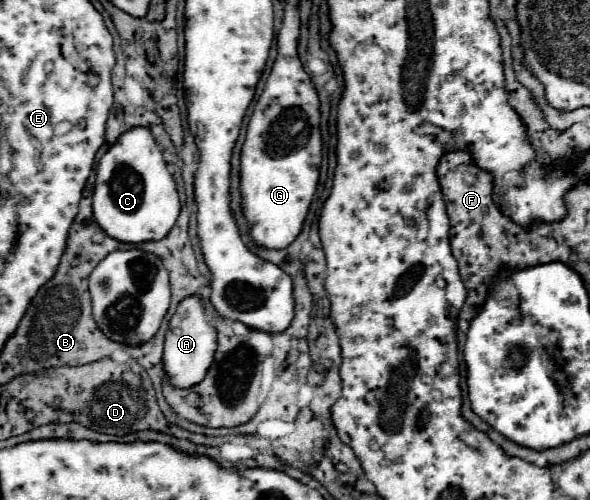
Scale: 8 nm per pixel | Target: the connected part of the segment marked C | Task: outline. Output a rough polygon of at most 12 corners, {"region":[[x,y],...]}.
{"region":[[148,127],[96,169],[94,219],[114,239],[162,239],[176,181]]}

